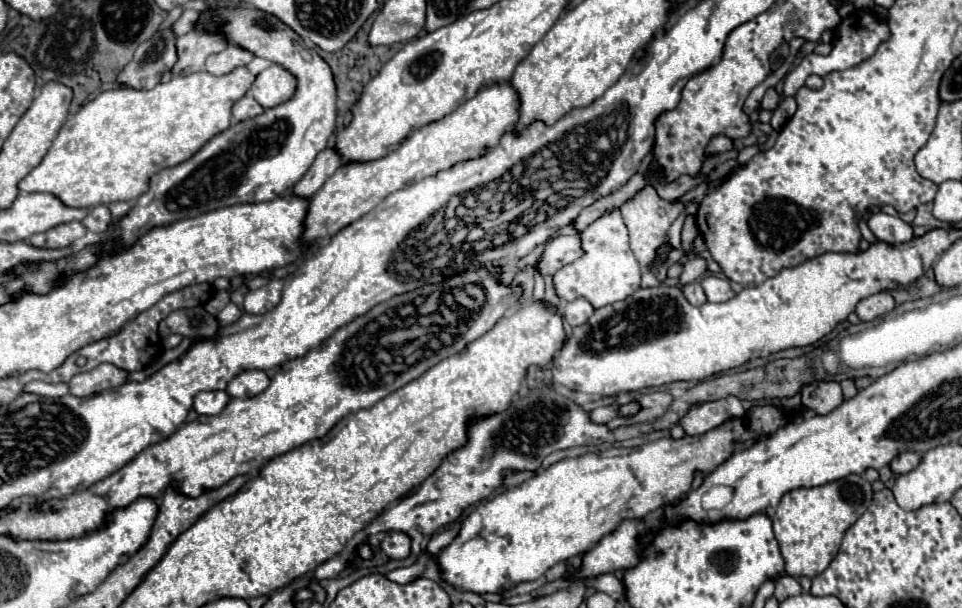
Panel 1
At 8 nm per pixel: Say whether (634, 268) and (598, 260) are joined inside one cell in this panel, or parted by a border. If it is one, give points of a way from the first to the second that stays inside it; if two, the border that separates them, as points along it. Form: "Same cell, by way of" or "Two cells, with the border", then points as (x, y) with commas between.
Same cell, by way of (616, 260)

